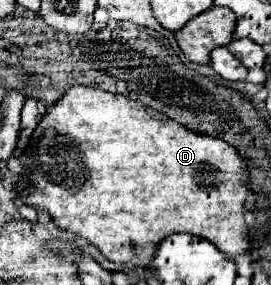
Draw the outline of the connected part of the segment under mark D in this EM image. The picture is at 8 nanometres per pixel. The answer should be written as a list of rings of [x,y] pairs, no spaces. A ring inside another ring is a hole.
[[[71,86],[49,110],[47,114],[41,116],[37,128],[33,130],[31,138],[29,138],[29,146],[23,150],[23,154],[19,156],[19,162],[25,168],[25,178],[29,182],[29,196],[25,198],[27,206],[33,206],[35,210],[45,210],[47,214],[51,214],[53,222],[79,236],[85,238],[89,244],[97,246],[103,256],[111,262],[117,264],[131,264],[131,266],[147,266],[153,258],[155,246],[167,236],[167,234],[175,234],[175,232],[187,232],[187,234],[195,234],[201,238],[207,238],[209,242],[213,242],[217,246],[217,250],[225,252],[227,258],[233,258],[237,254],[245,254],[249,250],[249,242],[245,240],[247,236],[247,224],[243,218],[245,212],[245,196],[249,192],[247,188],[247,172],[245,172],[245,162],[241,160],[241,156],[237,154],[237,150],[233,146],[229,146],[225,140],[217,138],[217,136],[209,136],[209,134],[199,134],[189,130],[187,126],[171,120],[169,116],[147,108],[123,94],[113,94],[113,92],[105,92],[101,88],[91,88],[91,86]]]

